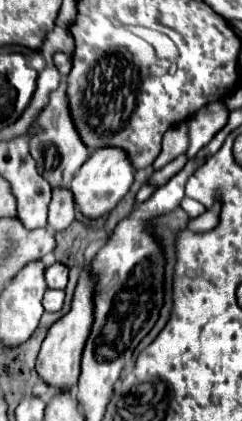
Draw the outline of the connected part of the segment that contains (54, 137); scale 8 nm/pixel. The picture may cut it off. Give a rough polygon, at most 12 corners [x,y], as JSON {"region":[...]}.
{"region":[[67,81],[51,93],[31,139],[51,189],[69,187],[89,157],[73,127]]}

